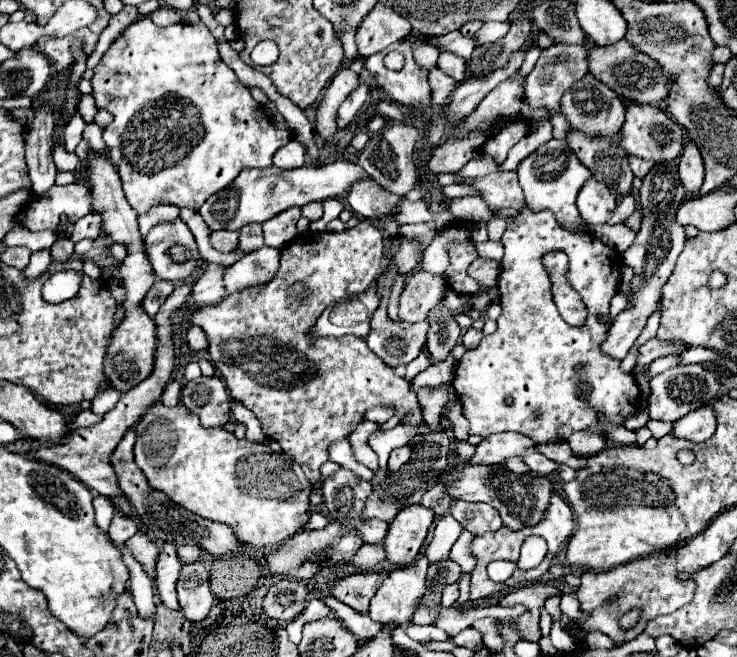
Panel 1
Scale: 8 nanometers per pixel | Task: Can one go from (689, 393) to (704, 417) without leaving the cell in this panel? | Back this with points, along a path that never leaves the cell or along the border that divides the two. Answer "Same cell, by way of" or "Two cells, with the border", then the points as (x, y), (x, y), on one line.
Two cells, with the border (674, 423), (677, 422), (677, 420), (683, 419), (687, 414), (689, 414), (689, 412), (694, 412), (699, 408), (706, 407), (706, 405), (712, 405)

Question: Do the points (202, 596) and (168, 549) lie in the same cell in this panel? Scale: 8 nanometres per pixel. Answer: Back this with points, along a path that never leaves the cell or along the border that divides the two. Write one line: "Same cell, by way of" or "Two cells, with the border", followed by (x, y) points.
Two cells, with the border (180, 610), (180, 604), (178, 601), (176, 587), (180, 576), (181, 568), (184, 566), (184, 564)

